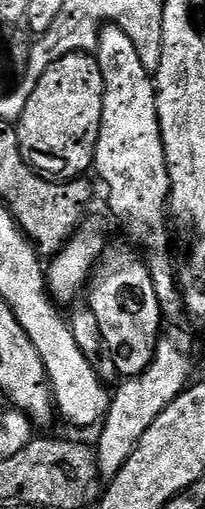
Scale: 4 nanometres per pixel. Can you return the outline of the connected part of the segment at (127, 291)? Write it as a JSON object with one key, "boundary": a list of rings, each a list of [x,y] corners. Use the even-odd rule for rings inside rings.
{"boundary":[[[128,249],[111,253],[102,261],[102,265],[108,269],[101,273],[99,270],[91,278],[86,305],[98,319],[98,331],[102,331],[104,345],[110,351],[110,359],[114,359],[117,374],[121,378],[131,379],[140,377],[142,371],[154,363],[156,349],[162,340],[162,314],[158,295],[154,291],[154,279],[150,279],[150,271],[143,260]]]}

